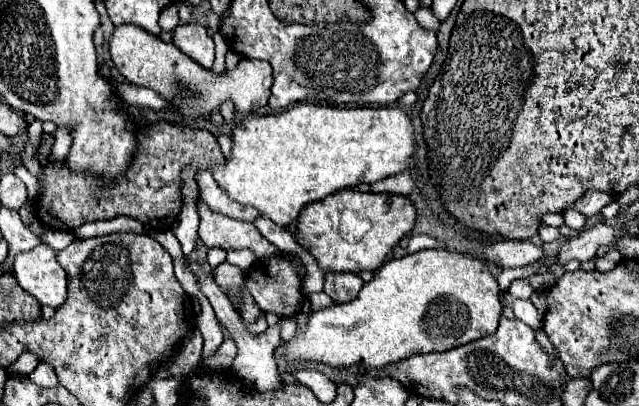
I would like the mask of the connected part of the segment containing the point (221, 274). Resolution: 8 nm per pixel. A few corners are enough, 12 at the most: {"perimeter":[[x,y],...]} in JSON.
{"perimeter":[[228,262],[214,268],[222,290],[230,282],[246,282],[246,272]]}

